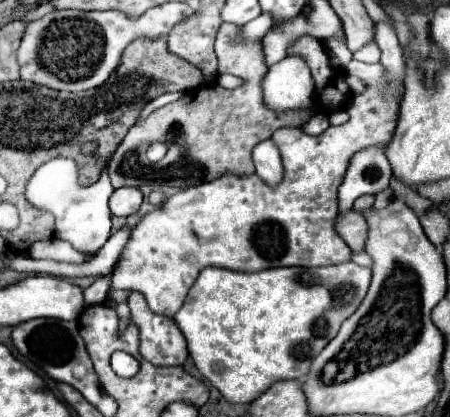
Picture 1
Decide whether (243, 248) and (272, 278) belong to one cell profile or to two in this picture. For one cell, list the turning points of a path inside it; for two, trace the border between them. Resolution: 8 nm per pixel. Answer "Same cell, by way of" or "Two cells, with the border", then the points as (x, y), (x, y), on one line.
Two cells, with the border (184, 301), (200, 272), (207, 267), (218, 267), (238, 272), (259, 272), (275, 267), (324, 267), (341, 264), (350, 260)

